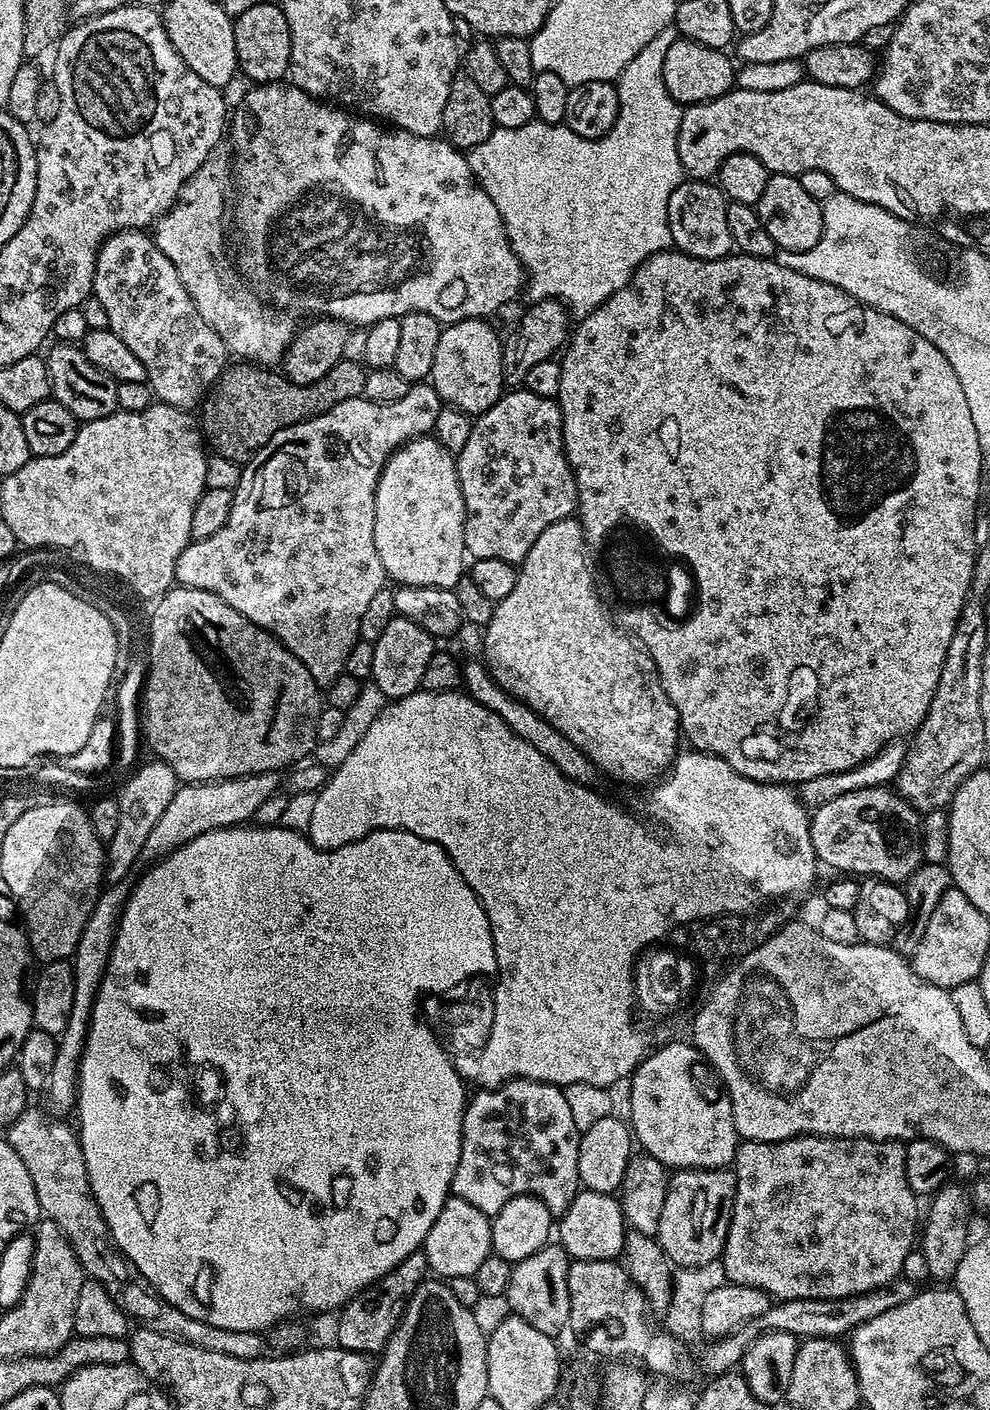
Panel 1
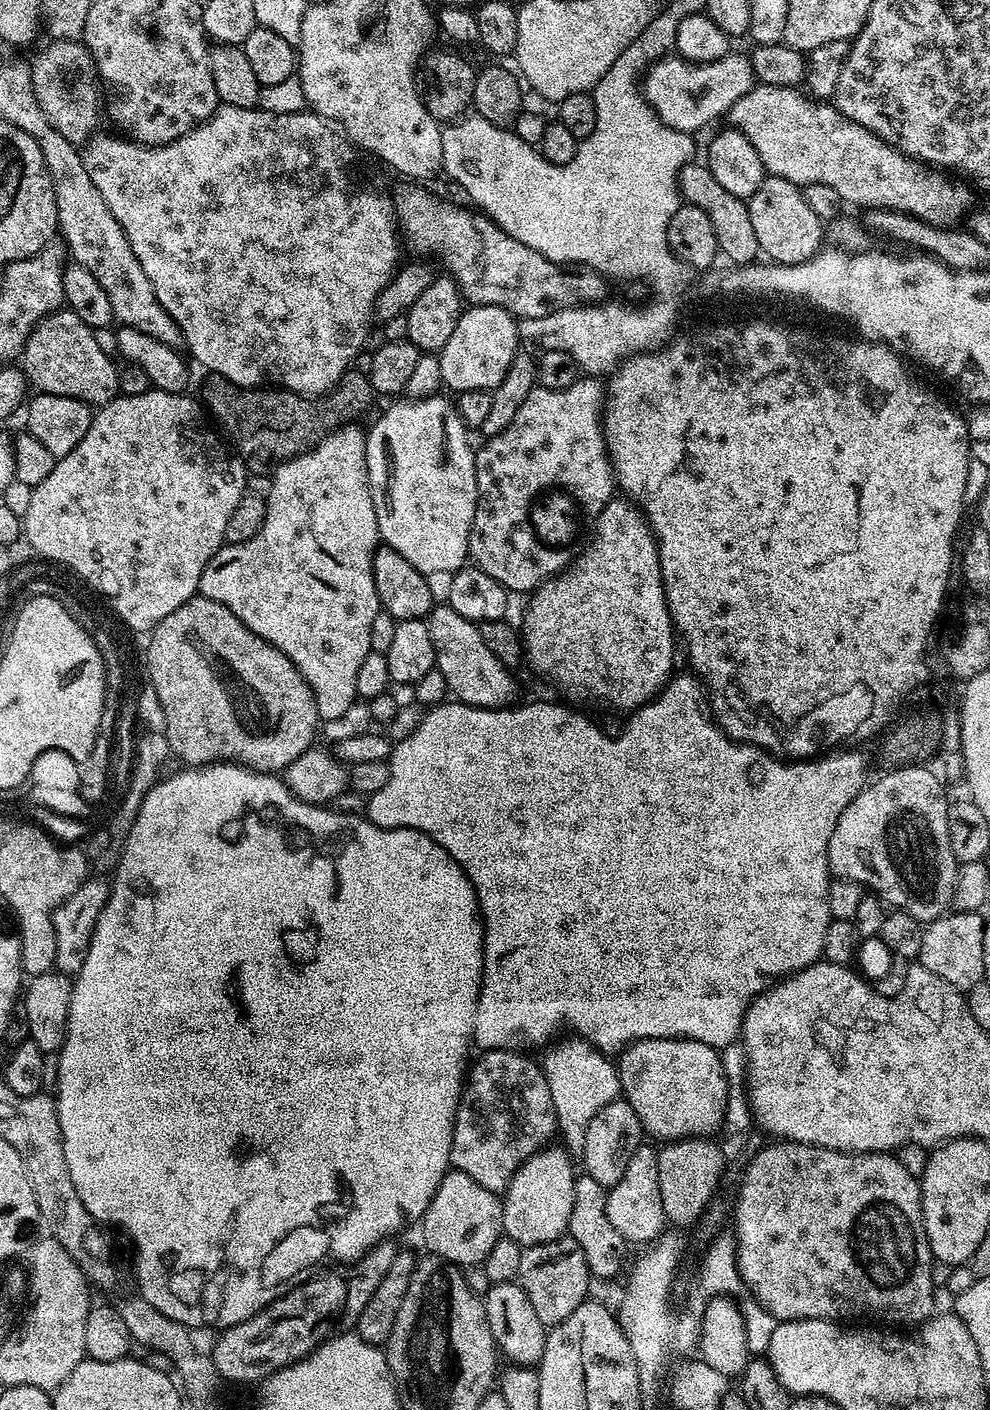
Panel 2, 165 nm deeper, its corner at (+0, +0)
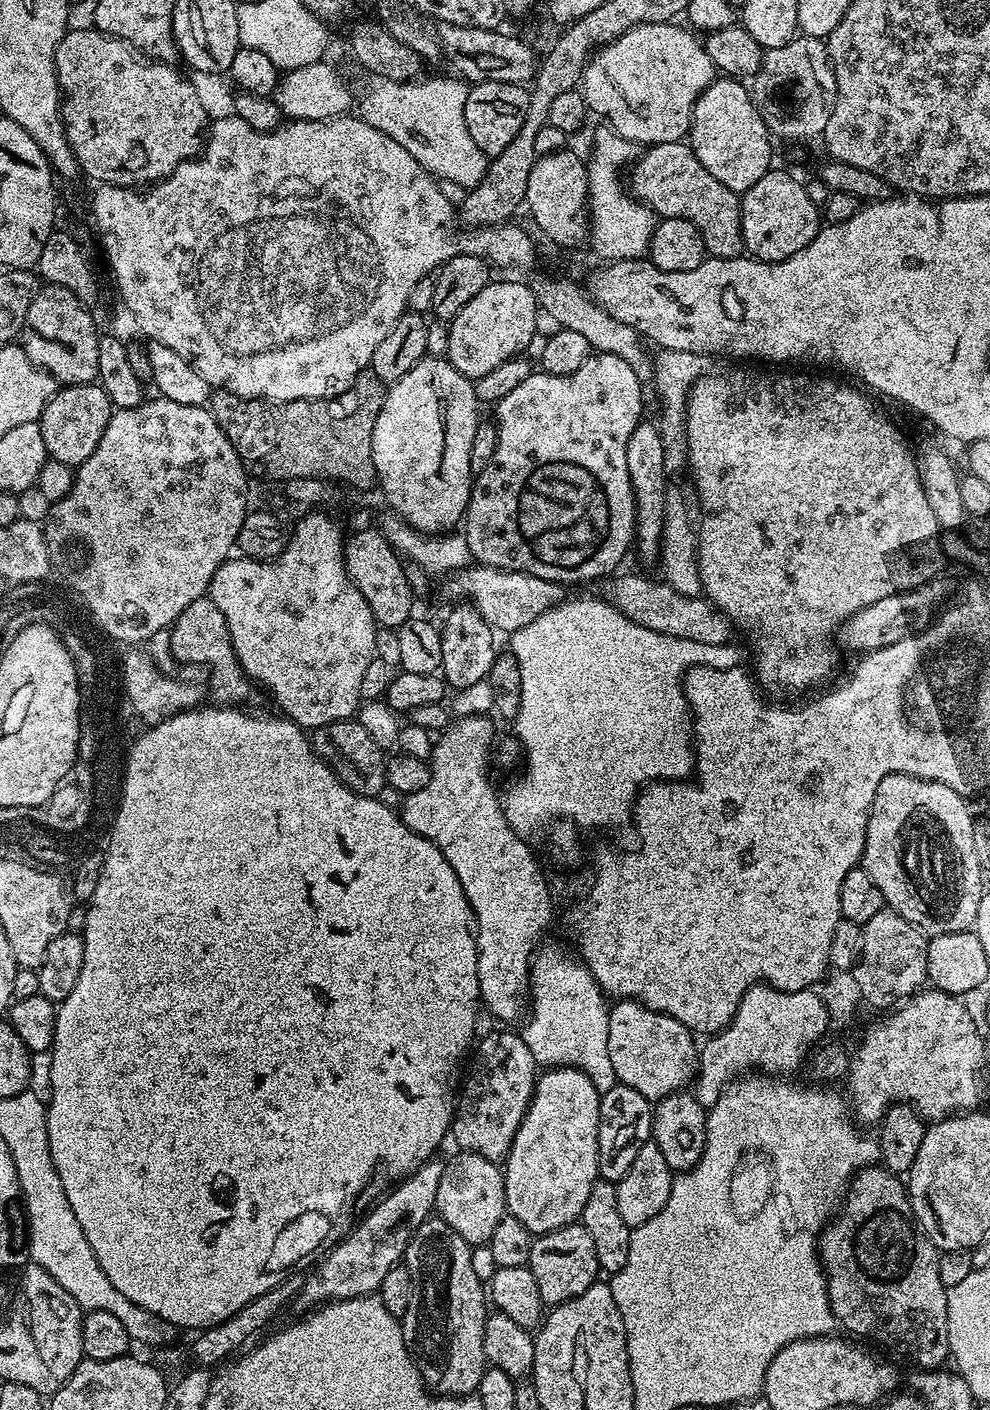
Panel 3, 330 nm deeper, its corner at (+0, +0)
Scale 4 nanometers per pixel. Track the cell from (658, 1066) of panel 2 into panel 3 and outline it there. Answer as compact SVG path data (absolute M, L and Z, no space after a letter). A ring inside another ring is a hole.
M617 999L608 1009L610 1062L619 1083L638 1090L648 1100L661 1100L672 1092L687 1089L698 1071L698 1044L694 1033L682 1022L650 1010L636 1000Z

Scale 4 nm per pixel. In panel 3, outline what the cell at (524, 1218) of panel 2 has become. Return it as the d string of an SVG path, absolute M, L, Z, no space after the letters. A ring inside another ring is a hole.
M550 1068L539 1073L536 1089L532 1095L532 1104L522 1118L522 1126L518 1126L518 1134L514 1134L514 1142L511 1150L508 1151L508 1159L502 1164L507 1215L518 1218L518 1222L522 1222L526 1230L534 1234L543 1234L579 1221L582 1206L586 1206L586 1198L590 1198L590 1190L596 1185L598 1179L598 1118L600 1117L601 1095L602 1093L594 1086L594 1082L590 1082L590 1078L586 1078L586 1074L582 1074L577 1068Z

